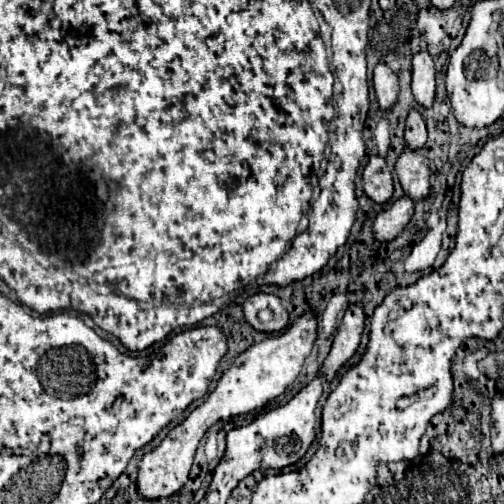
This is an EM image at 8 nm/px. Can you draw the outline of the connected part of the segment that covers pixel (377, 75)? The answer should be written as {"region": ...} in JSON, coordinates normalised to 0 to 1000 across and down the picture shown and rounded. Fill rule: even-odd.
{"region":[[[758,123],[742,135],[742,155],[738,159],[742,159],[742,179],[746,179],[754,218],[762,218],[762,222],[778,218],[778,210],[790,198],[790,183],[794,183],[786,147]]]}

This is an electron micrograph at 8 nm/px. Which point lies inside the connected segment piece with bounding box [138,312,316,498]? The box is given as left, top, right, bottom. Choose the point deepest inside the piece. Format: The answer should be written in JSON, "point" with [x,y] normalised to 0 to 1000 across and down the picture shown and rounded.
{"point":[514,742]}

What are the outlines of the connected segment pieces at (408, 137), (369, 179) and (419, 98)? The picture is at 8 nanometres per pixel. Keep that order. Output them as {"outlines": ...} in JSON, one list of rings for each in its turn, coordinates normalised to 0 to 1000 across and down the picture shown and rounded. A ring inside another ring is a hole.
{"outlines":[[[[817,218],[806,238],[806,258],[802,258],[802,278],[813,298],[833,298],[845,286],[845,246],[833,230],[829,218]]],[[[734,310],[718,341],[718,377],[734,397],[750,405],[762,405],[778,393],[778,345],[758,310]]],[[[829,103],[817,119],[817,187],[825,202],[853,214],[861,202],[861,123],[849,103]]]]}

